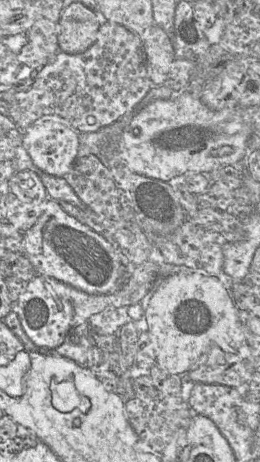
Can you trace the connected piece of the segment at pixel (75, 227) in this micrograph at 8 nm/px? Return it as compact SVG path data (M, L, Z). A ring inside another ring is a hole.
M48 199L36 223L23 232L23 253L37 274L56 279L89 294L108 294L120 287L120 261L116 249L105 237L68 215L53 199Z

